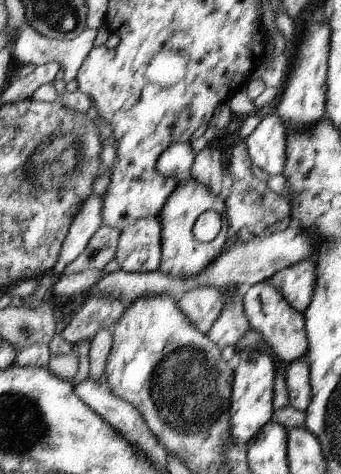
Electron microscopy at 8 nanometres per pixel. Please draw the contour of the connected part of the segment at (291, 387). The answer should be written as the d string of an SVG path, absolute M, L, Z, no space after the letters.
M298 358L289 363L288 374L286 374L286 389L289 396L289 404L296 410L306 411L310 406L310 374L307 360Z

